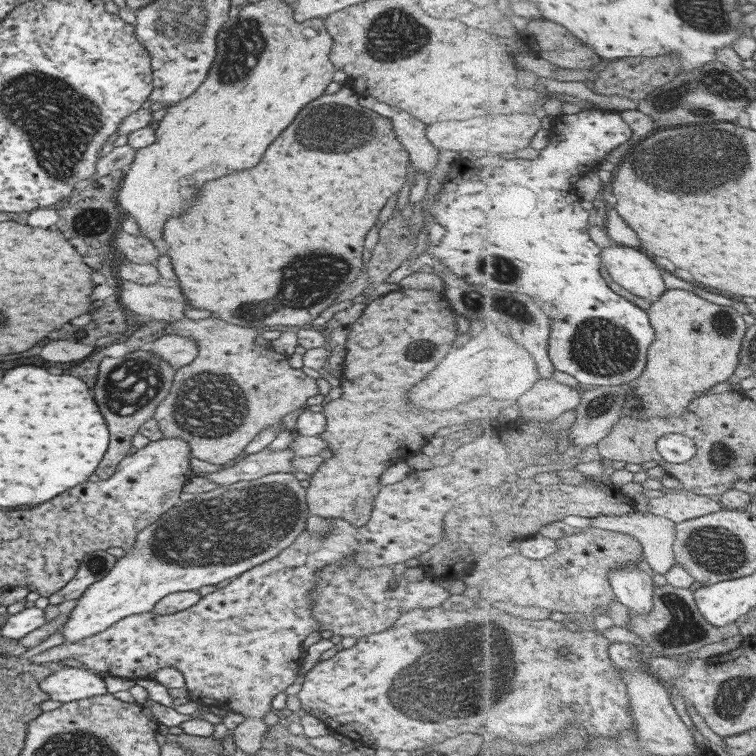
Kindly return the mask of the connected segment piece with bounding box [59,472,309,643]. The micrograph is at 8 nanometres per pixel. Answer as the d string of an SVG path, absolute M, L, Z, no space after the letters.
M275 472L195 495L193 500L180 500L173 510L167 510L156 522L143 528L136 535L133 547L116 560L102 579L92 582L82 592L70 610L65 625L59 629L59 634L64 638L63 643L91 638L93 634L107 630L123 618L150 611L160 598L168 594L215 585L267 562L301 534L309 516L305 489L299 486L299 481L291 473Z

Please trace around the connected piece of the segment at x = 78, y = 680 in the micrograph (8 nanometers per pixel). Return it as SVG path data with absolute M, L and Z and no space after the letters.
M81 669L52 672L40 681L38 687L51 700L61 703L107 694L103 680Z

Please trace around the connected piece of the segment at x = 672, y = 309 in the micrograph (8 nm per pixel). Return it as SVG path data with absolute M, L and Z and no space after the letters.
M667 290L659 300L654 300L648 308L650 321L656 330L656 339L650 346L645 372L635 380L632 393L625 395L625 416L637 418L681 416L688 411L688 406L697 398L713 388L719 382L725 382L735 374L741 361L742 344L749 326L735 308L719 306L696 293L687 290Z

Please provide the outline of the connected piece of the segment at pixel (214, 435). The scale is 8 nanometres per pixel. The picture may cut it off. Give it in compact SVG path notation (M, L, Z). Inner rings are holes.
M183 317L181 320L176 320L175 322L169 322L169 326L172 329L172 333L191 337L196 340L197 354L196 357L189 363L174 370L174 377L172 380L172 385L170 391L163 397L163 400L159 401L159 404L154 410L154 419L162 432L162 436L165 438L182 438L190 448L190 454L203 462L209 462L209 464L222 465L229 460L233 460L242 454L245 445L255 436L259 434L261 430L265 430L268 426L276 428L278 432L285 431L285 427L281 423L281 417L285 416L288 412L302 407L305 404L305 400L309 396L318 394L317 386L315 385L315 377L311 377L307 374L303 374L301 369L293 369L287 365L287 357L283 353L277 353L273 349L269 348L267 344L261 342L259 337L260 332L256 328L252 327L242 327L231 324L227 320L225 321L200 321L191 322L191 320Z

